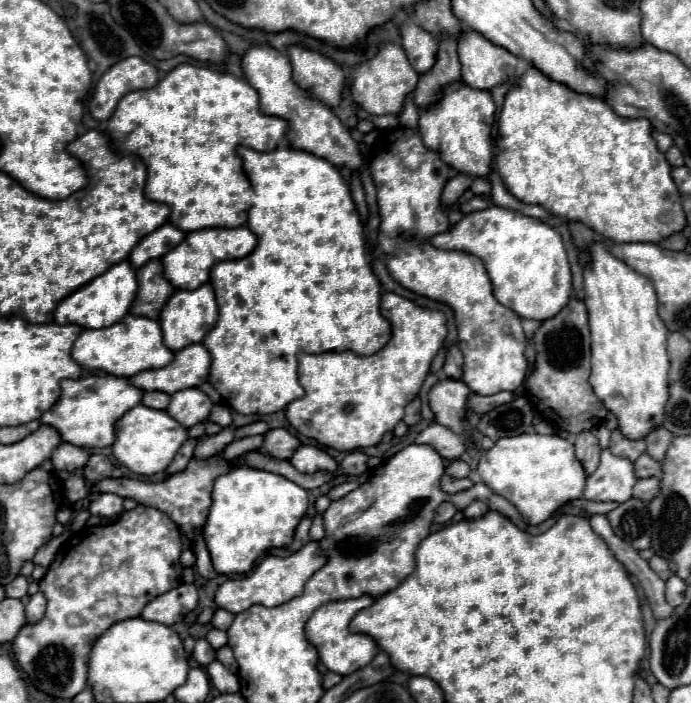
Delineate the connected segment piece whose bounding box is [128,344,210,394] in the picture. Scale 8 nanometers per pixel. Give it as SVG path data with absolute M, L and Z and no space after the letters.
M190 344L174 354L174 360L158 370L144 370L136 376L128 378L132 386L142 392L160 390L166 394L174 394L178 390L194 388L206 382L210 370L210 354L202 344Z

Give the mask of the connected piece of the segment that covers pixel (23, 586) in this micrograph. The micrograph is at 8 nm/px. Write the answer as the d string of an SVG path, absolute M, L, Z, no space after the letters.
M16 576L12 584L6 586L6 598L22 598L28 592L28 580L24 576Z

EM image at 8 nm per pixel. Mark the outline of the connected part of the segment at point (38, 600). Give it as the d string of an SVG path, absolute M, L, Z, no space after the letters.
M36 592L34 596L30 596L30 602L26 604L26 622L28 624L36 624L46 610L46 598L42 592Z

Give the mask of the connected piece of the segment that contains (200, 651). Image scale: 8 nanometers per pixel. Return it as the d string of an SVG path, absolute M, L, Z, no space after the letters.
M202 638L202 640L196 642L192 656L194 656L194 660L196 660L200 666L208 666L208 664L216 658L216 650Z

